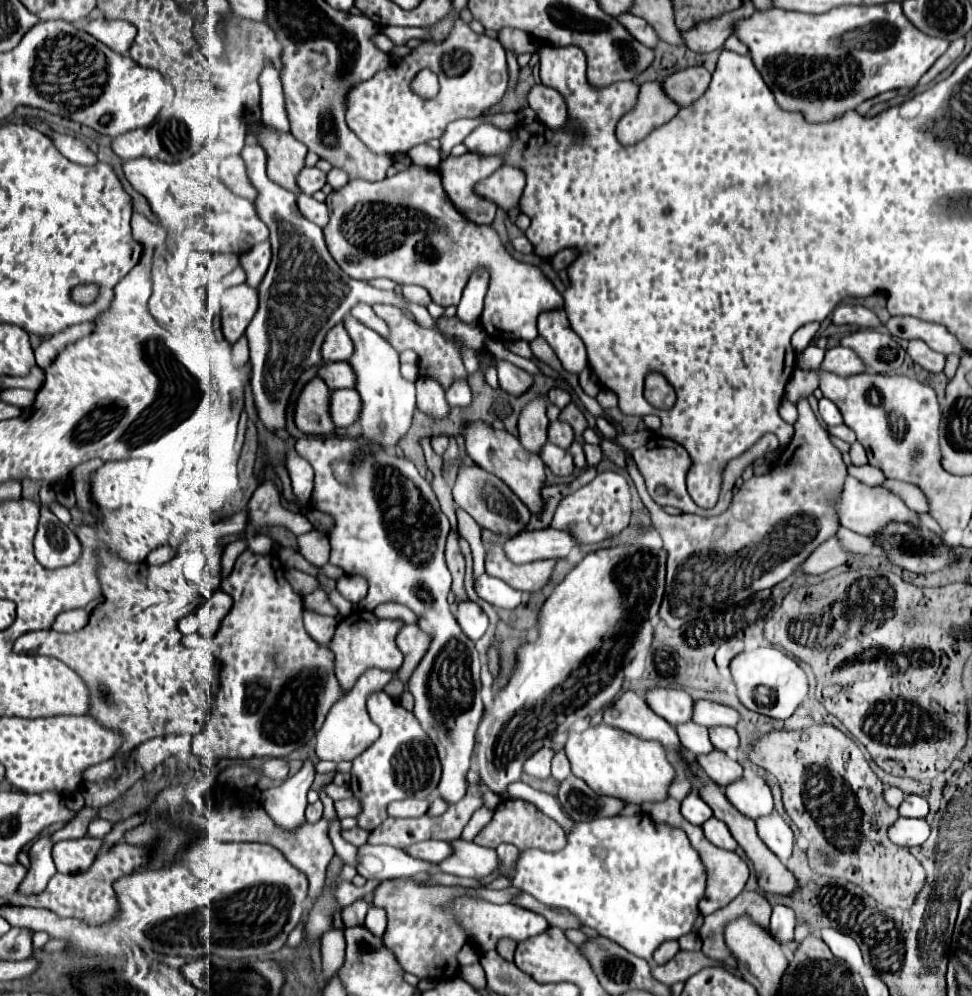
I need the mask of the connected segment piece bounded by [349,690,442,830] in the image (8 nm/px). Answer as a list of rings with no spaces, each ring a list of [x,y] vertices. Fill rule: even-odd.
[[[382,690],[370,694],[366,704],[372,722],[380,728],[382,734],[370,746],[370,750],[364,750],[364,754],[353,760],[349,786],[362,804],[362,810],[356,816],[358,826],[374,830],[386,820],[386,806],[392,800],[430,798],[440,782],[442,766],[436,748],[432,746],[432,740],[428,738],[428,734],[424,734],[420,722],[412,712],[398,706],[398,702]]]

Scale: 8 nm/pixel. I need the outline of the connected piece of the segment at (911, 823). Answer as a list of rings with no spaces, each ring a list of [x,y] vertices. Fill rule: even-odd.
[[[898,818],[890,828],[888,828],[888,838],[896,846],[920,846],[930,834],[930,826],[924,818]]]

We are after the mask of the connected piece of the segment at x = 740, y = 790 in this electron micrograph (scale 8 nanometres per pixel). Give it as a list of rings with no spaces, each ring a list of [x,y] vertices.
[[[740,778],[726,786],[726,798],[748,818],[756,820],[772,812],[772,794],[764,778]]]

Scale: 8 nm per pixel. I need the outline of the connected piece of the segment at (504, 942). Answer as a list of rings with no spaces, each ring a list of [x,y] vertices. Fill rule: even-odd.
[[[502,938],[502,940],[496,944],[496,950],[498,950],[498,954],[500,954],[502,958],[506,958],[506,960],[512,962],[516,950],[516,942],[510,940],[510,938]]]

